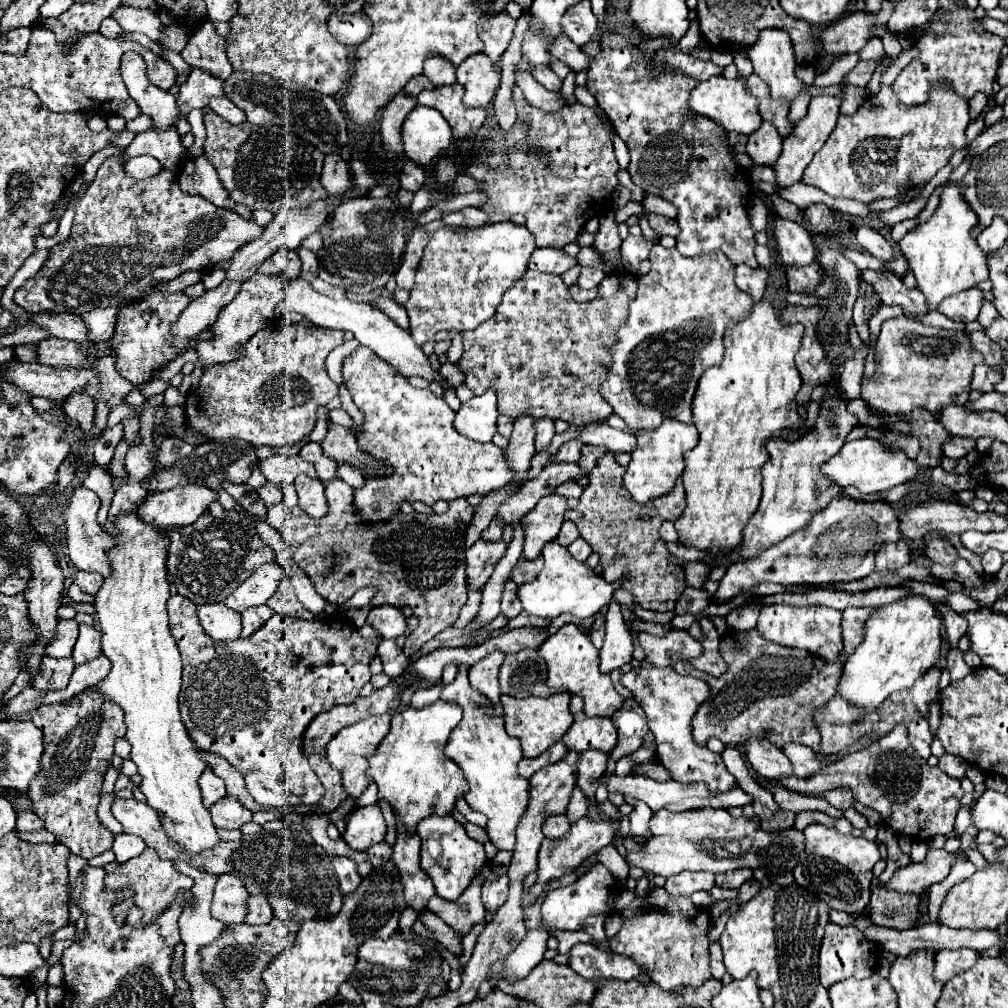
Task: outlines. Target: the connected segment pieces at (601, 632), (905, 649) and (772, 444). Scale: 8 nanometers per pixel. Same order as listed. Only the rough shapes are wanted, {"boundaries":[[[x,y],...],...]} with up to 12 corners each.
{"boundaries":[[[596,614],[592,643],[600,649],[604,643],[604,617]],[[924,595],[880,607],[838,693],[866,711],[814,721],[820,753],[872,731],[876,709],[936,665],[942,619]],[[834,369],[816,425],[768,439],[764,493],[744,529],[756,557],[842,491],[820,467],[860,425]]]}

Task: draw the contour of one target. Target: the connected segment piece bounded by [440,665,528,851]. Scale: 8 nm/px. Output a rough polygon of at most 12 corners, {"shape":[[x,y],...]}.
{"shape":[[468,665],[440,699],[464,719],[444,753],[464,771],[466,803],[512,851],[528,805],[520,741],[470,687]]}

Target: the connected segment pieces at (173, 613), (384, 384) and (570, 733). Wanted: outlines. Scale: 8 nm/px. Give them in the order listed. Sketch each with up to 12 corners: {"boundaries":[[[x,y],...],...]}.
{"boundaries":[[[168,601],[192,741],[262,807],[318,805],[308,723],[382,635],[272,615],[212,641]],[[358,347],[342,379],[358,447],[384,477],[354,489],[364,523],[404,501],[488,495],[512,473],[452,427],[430,389]],[[570,701],[574,723],[562,737],[568,751],[610,753],[618,733],[610,719],[586,717]]]}

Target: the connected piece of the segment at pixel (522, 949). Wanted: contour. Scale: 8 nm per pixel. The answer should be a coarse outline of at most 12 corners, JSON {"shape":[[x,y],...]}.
{"shape":[[528,929],[492,979],[514,983],[528,975],[546,953],[546,929]]}

